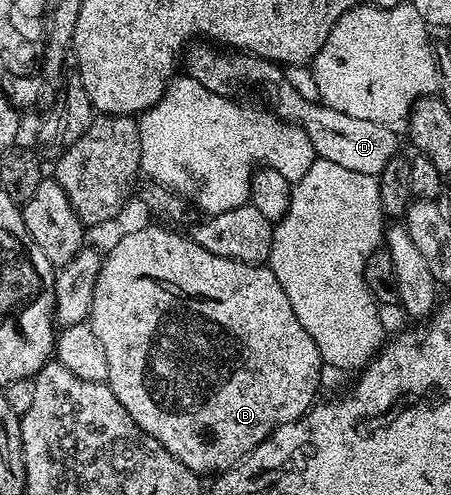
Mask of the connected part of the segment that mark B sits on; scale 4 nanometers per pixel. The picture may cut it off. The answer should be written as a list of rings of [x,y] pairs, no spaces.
[[[166,225],[163,226],[143,226],[140,230],[131,230],[108,254],[105,254],[99,267],[95,295],[93,296],[93,304],[91,305],[91,313],[89,315],[89,324],[93,328],[93,332],[97,332],[97,338],[101,340],[101,344],[105,348],[105,358],[109,360],[109,372],[107,373],[106,383],[111,387],[113,396],[117,396],[117,400],[121,400],[121,404],[125,404],[125,412],[129,412],[129,416],[133,416],[133,420],[137,425],[145,432],[149,432],[149,436],[153,436],[153,440],[157,440],[169,453],[177,456],[177,460],[181,460],[181,464],[185,464],[185,468],[189,468],[200,476],[206,476],[206,474],[218,476],[224,474],[227,470],[232,470],[248,454],[252,454],[276,428],[295,422],[311,409],[316,401],[315,393],[319,390],[319,381],[323,378],[325,363],[321,352],[317,348],[317,344],[313,344],[313,336],[309,336],[309,332],[305,332],[305,328],[301,328],[301,320],[297,320],[297,316],[293,312],[293,304],[289,304],[289,296],[285,296],[285,288],[281,288],[281,280],[277,280],[277,276],[272,272],[270,265],[260,264],[254,266],[253,264],[245,264],[225,256],[213,256],[213,252],[205,252],[205,248],[201,248],[201,244],[197,244],[186,233],[178,234],[175,231],[178,229],[168,228]]]

